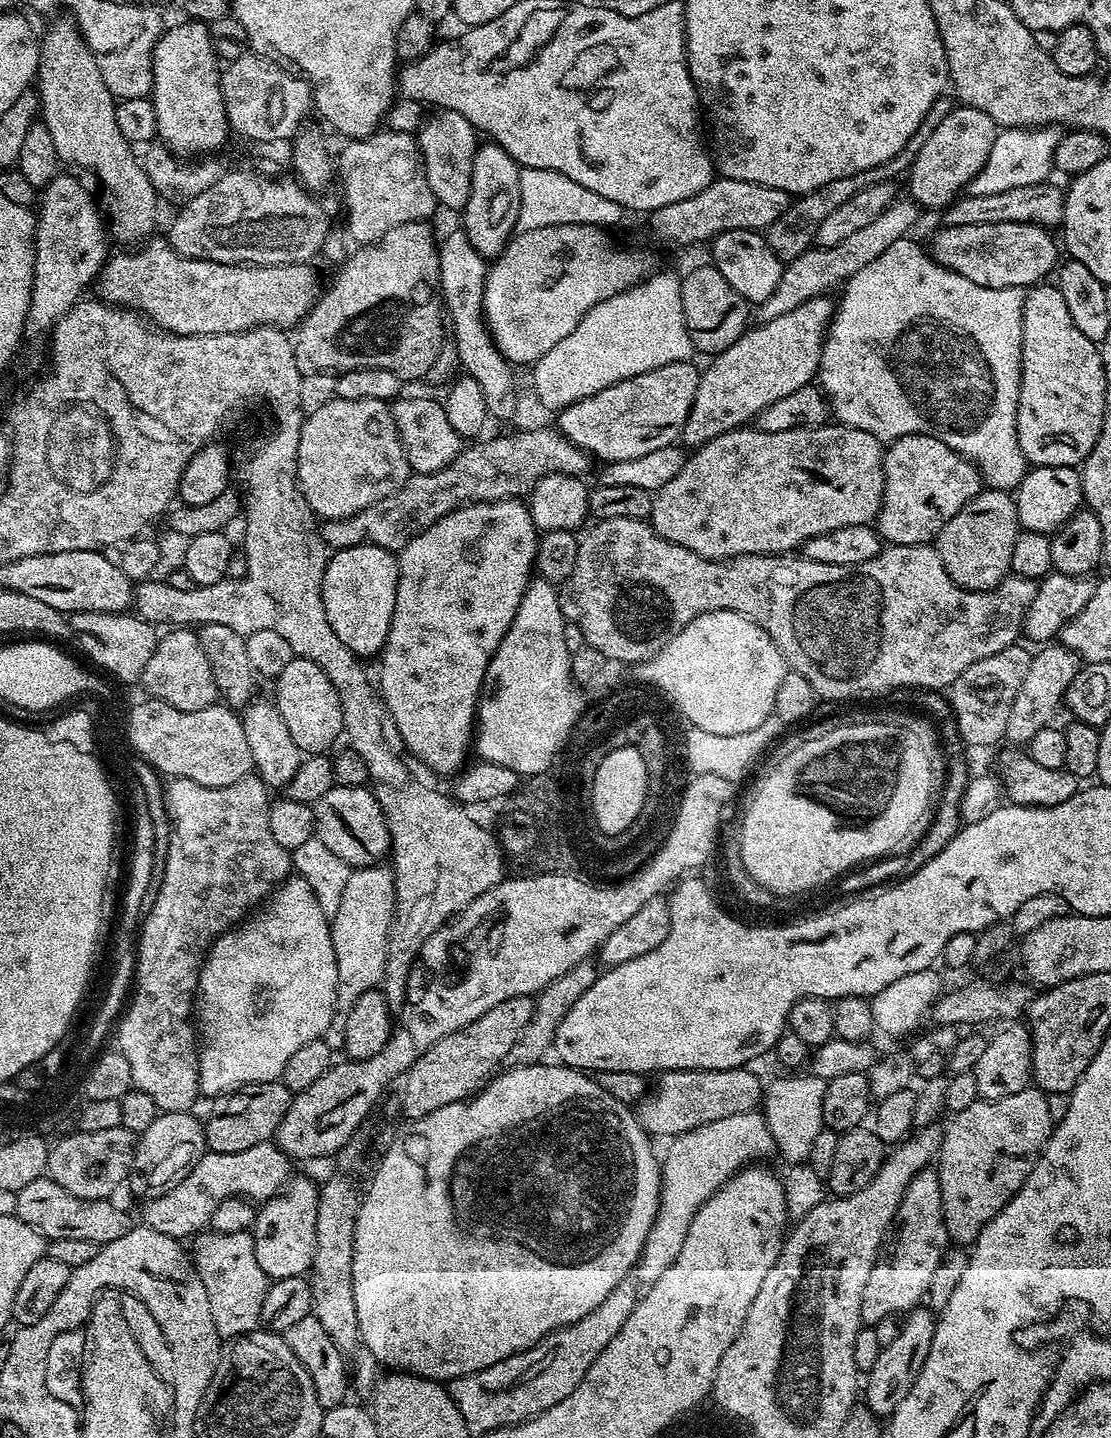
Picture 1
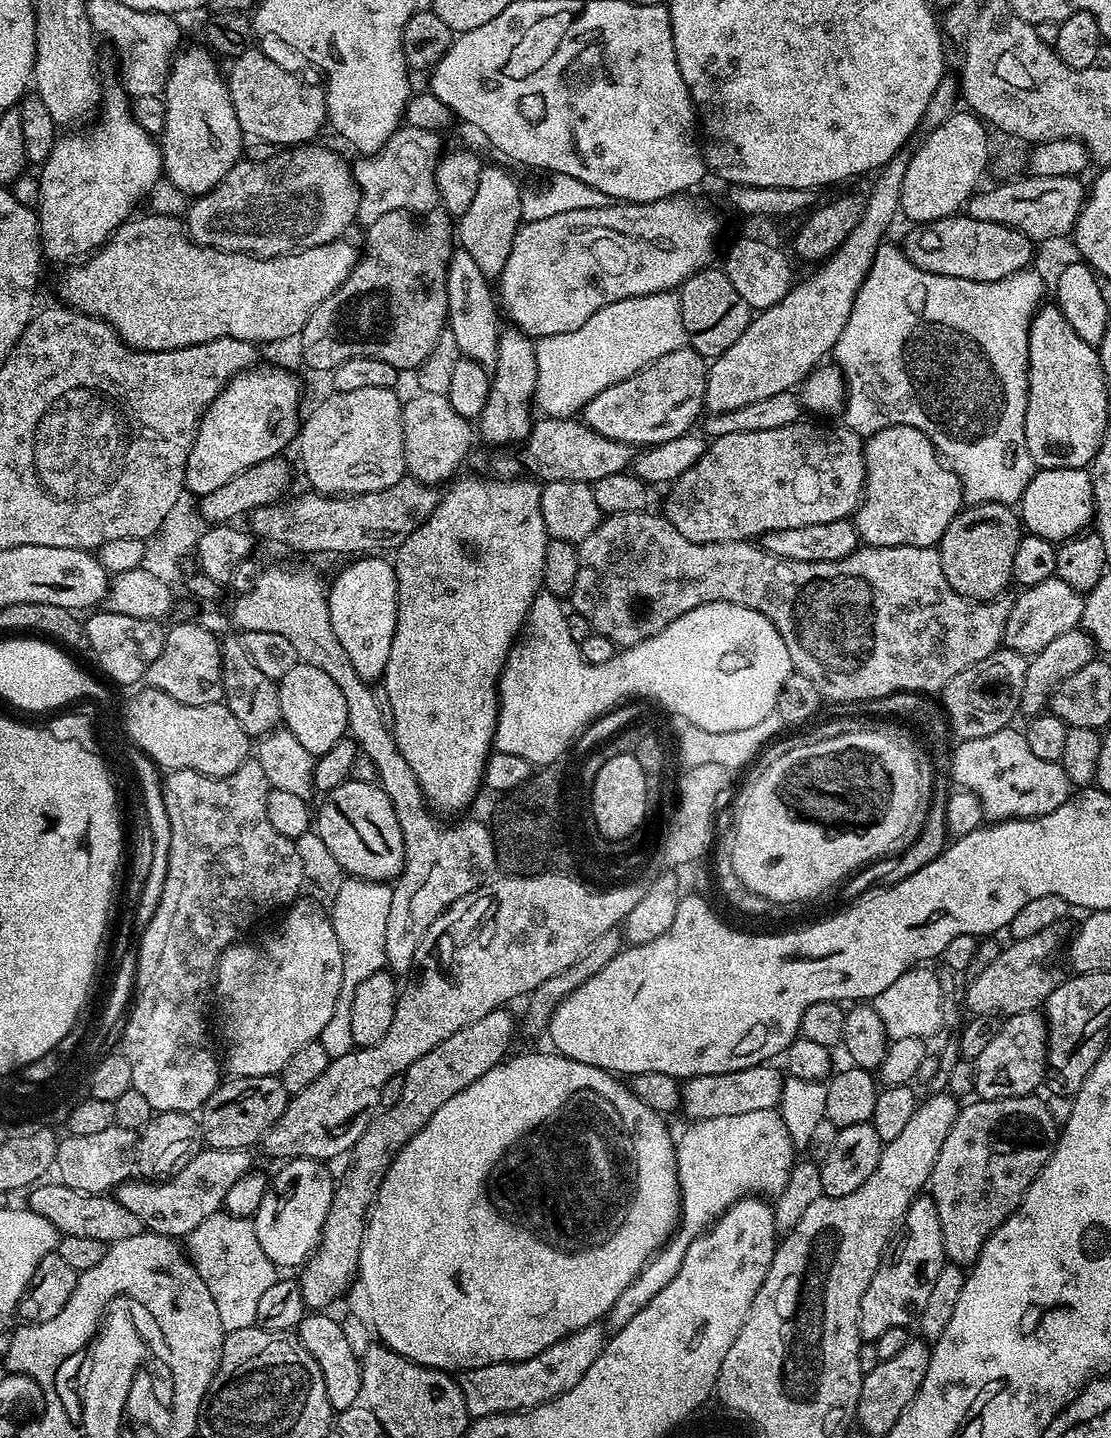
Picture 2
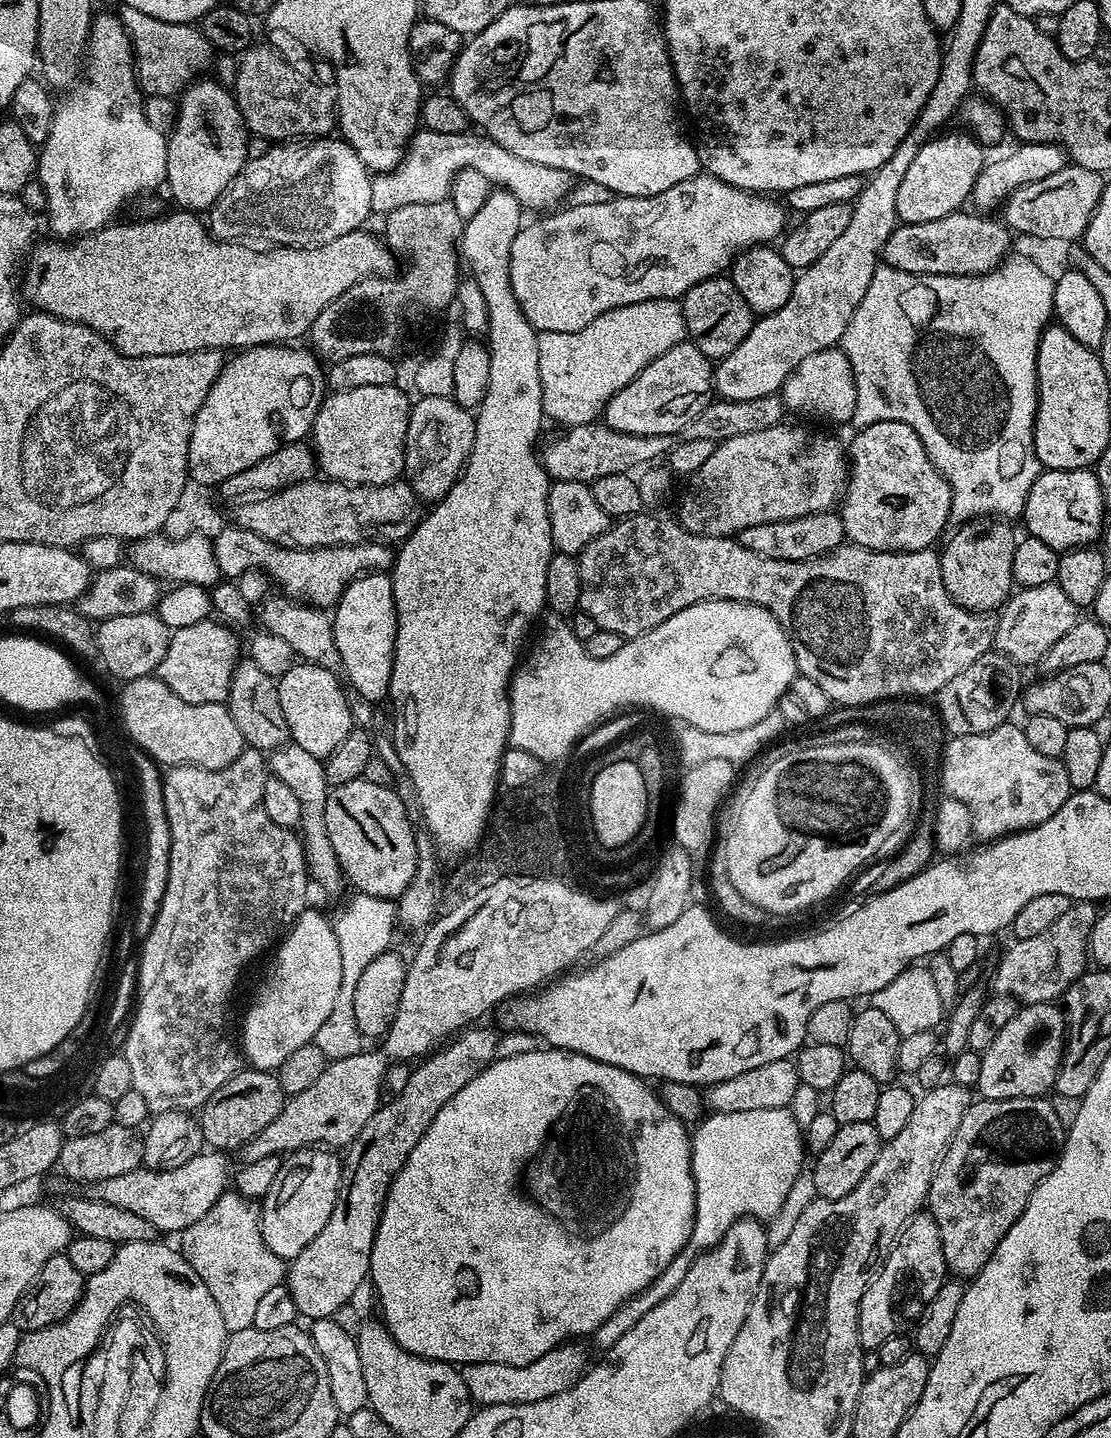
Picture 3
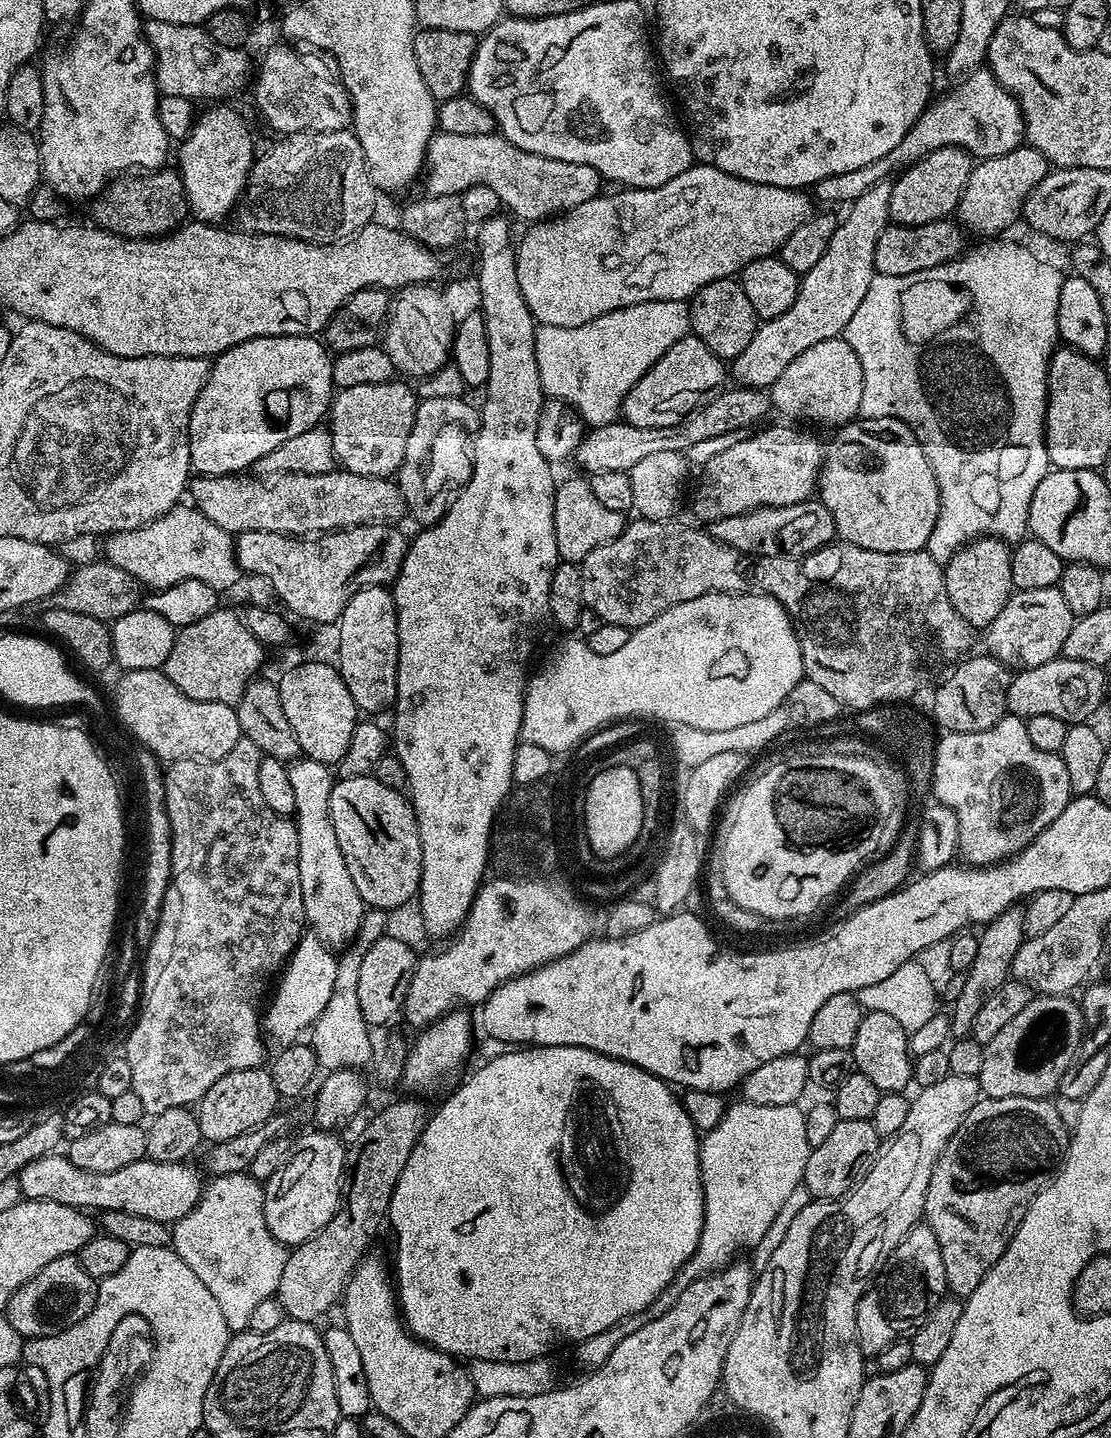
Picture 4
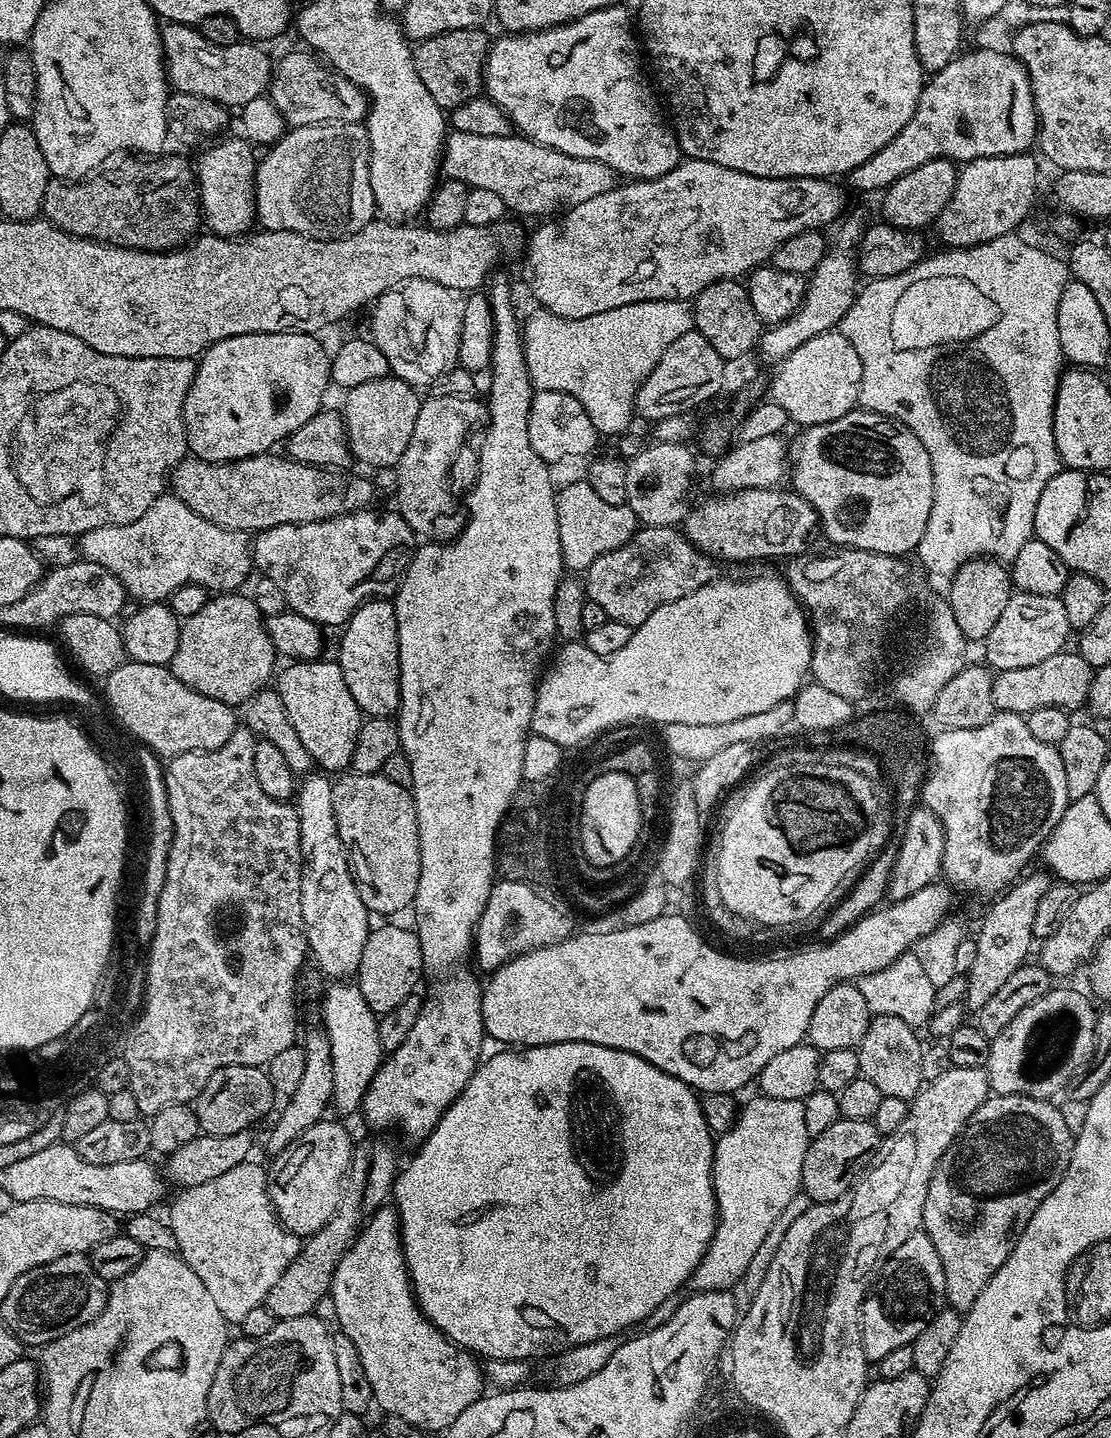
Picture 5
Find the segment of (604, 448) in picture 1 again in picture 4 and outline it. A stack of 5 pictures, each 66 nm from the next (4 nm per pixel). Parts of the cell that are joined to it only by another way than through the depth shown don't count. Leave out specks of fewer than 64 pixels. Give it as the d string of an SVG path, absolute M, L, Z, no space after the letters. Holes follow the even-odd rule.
M691 334L683 336L638 378L630 394L626 394L622 405L623 423L630 426L677 424L690 410L710 402L710 398L725 387L724 372L726 376L725 361L715 356L706 342Z

